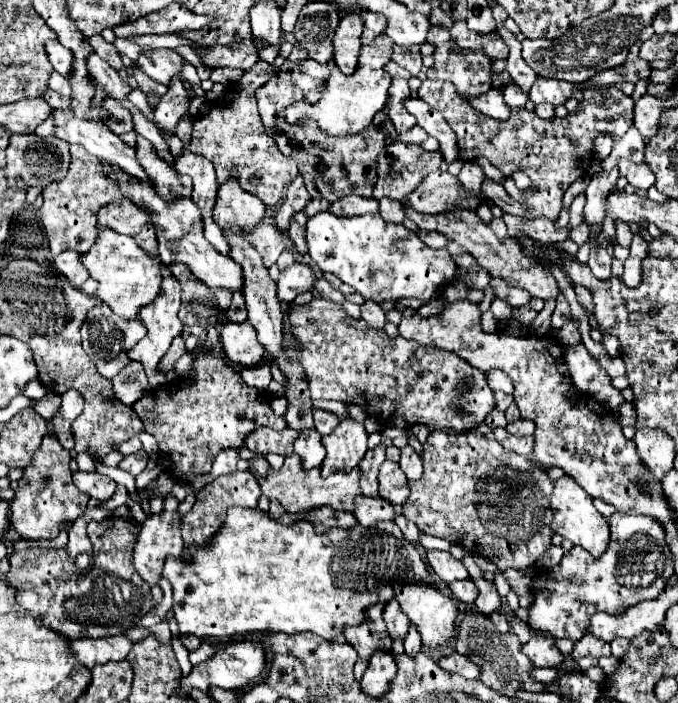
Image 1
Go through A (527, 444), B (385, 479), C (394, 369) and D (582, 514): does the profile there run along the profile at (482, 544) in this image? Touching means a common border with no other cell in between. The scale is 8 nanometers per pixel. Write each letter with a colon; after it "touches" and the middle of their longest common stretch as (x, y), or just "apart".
A: touches (509, 450)
B: touches (409, 493)
C: touches (457, 432)
D: touches (551, 508)

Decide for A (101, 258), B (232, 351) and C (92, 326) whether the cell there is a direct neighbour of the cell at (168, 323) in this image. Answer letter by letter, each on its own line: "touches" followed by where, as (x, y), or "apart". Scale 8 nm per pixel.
A: touches (159, 290)
B: apart
C: touches (140, 339)

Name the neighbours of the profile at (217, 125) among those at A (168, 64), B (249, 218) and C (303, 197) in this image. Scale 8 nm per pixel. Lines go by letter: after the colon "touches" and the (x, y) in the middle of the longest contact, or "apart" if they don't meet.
A: apart
B: touches (244, 189)
C: touches (285, 190)

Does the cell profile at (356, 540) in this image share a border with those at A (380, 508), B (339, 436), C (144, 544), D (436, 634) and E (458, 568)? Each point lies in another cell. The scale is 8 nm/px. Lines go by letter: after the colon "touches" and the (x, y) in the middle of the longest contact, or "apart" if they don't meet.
A: touches (375, 524)
B: apart
C: touches (171, 557)
D: touches (415, 581)
E: touches (429, 568)

